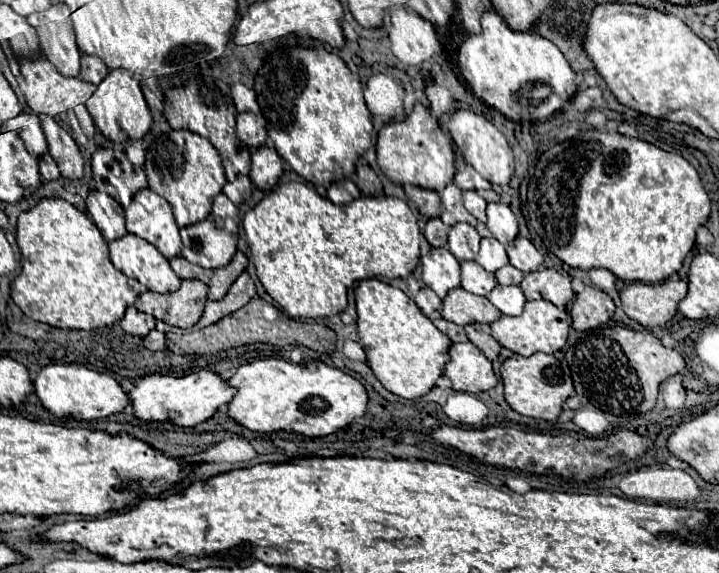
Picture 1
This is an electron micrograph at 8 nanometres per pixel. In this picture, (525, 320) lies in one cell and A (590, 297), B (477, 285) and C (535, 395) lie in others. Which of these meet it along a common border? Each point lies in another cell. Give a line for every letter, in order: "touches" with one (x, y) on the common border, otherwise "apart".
A: touches (569, 316)
B: apart
C: touches (532, 353)

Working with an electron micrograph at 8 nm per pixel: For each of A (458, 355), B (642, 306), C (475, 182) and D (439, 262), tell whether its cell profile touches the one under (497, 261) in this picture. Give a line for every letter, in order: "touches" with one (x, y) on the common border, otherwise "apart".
A: apart
B: apart
C: apart
D: apart

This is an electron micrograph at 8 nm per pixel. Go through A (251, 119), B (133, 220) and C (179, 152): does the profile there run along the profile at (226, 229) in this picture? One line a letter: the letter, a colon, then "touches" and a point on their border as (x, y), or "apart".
A: apart
B: touches (181, 241)
C: touches (208, 213)

